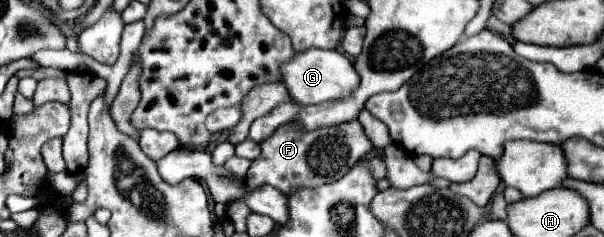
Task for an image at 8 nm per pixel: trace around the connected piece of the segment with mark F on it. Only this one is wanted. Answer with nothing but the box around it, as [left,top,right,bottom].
[245,119,373,195]

